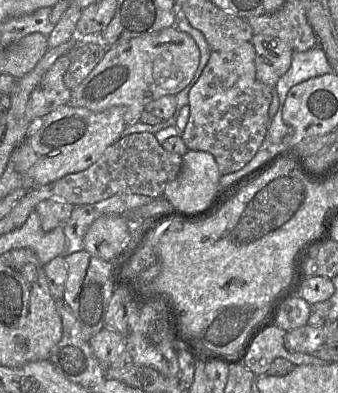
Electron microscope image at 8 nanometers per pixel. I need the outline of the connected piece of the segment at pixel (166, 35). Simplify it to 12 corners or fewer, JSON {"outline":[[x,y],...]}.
{"outline":[[175,26],[107,48],[71,91],[93,112],[148,103],[192,80],[200,52]]}

